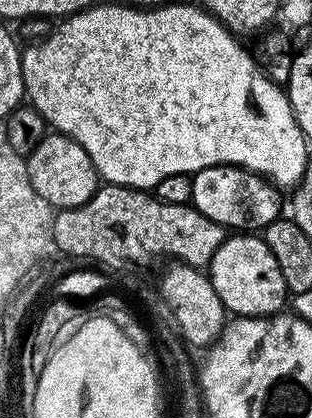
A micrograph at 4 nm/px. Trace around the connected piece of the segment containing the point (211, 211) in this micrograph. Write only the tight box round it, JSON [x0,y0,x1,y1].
[191,165,281,229]

